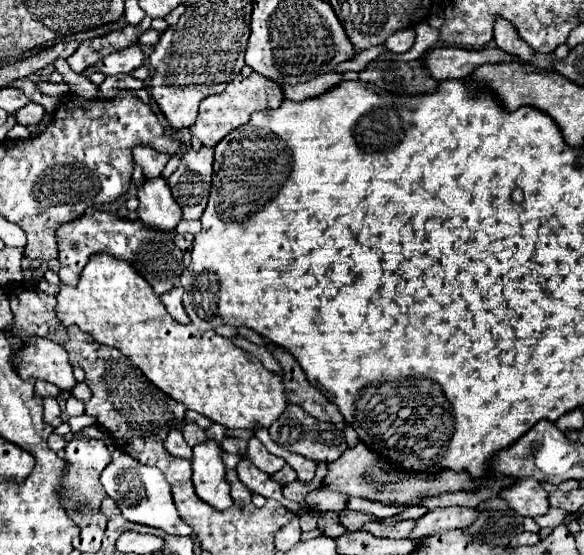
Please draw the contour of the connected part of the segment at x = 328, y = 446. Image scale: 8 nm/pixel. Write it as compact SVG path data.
M289 404L287 410L273 422L273 426L269 428L269 434L283 448L291 450L293 454L315 460L315 462L333 462L347 450L345 434L341 430L337 430L337 426L319 422L317 418L309 416L301 406L295 406L295 404Z

